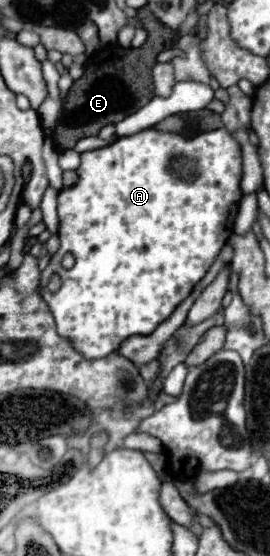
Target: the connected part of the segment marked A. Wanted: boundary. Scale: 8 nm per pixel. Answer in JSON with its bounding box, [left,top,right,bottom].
[41,128,241,358]

